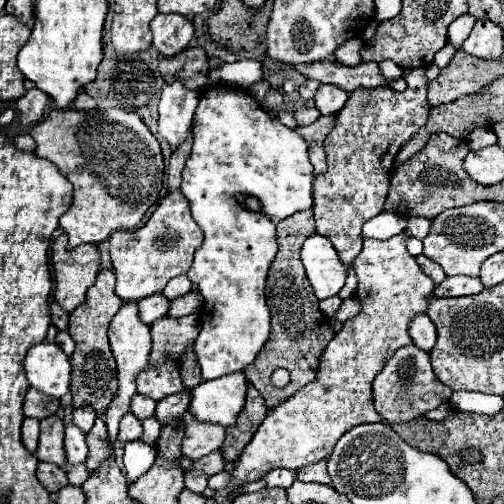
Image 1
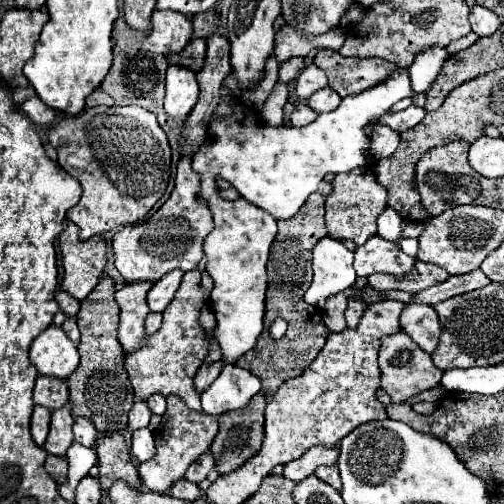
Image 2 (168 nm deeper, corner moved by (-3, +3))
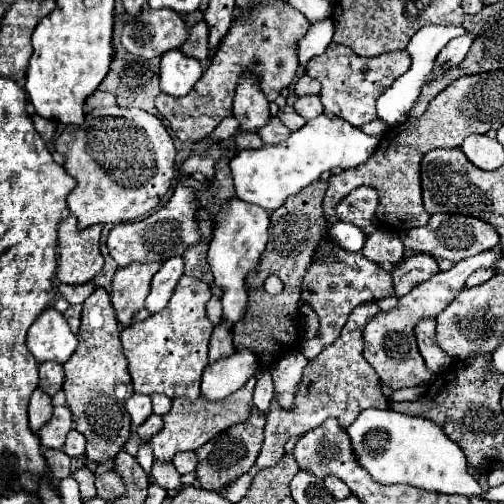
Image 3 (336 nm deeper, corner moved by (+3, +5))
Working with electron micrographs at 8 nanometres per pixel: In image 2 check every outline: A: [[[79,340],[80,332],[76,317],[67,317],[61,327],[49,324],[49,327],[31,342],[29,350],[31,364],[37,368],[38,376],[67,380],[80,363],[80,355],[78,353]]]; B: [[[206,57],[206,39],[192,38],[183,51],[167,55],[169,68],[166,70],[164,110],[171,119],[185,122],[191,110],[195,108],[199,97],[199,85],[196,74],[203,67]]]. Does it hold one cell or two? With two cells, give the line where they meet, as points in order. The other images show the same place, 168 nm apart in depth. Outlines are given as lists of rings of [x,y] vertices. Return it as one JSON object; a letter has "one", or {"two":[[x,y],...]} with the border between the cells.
{"A":{"two":[[61,326],[66,336],[77,346]]},"B":{"two":[[169,64],[186,66],[195,74]]}}

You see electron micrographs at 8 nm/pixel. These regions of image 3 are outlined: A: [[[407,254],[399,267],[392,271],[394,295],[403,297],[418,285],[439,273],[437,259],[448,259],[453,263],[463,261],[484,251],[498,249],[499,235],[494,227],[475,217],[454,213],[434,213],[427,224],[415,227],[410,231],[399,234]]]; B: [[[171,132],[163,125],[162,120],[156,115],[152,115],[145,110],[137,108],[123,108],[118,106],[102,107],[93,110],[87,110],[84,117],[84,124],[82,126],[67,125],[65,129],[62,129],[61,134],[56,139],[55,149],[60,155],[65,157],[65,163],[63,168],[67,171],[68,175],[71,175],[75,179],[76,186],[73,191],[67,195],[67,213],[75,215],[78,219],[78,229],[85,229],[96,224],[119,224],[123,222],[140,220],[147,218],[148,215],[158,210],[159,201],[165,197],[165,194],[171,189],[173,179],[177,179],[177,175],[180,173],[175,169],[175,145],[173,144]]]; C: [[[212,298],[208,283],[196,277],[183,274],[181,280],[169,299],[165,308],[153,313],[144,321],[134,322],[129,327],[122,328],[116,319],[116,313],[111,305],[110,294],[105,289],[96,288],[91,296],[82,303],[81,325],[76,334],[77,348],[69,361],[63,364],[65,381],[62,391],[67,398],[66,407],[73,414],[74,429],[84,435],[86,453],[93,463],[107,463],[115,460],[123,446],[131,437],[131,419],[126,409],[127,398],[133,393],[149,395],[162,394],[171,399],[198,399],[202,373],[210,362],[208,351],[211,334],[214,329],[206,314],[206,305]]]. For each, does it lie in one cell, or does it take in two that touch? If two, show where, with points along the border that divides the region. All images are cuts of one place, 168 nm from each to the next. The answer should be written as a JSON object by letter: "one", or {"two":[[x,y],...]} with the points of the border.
{"A":{"two":[[409,253],[424,252],[436,259]]},"B":"one","C":{"two":[[121,327],[119,329],[119,339],[127,360],[127,369],[134,392]]}}

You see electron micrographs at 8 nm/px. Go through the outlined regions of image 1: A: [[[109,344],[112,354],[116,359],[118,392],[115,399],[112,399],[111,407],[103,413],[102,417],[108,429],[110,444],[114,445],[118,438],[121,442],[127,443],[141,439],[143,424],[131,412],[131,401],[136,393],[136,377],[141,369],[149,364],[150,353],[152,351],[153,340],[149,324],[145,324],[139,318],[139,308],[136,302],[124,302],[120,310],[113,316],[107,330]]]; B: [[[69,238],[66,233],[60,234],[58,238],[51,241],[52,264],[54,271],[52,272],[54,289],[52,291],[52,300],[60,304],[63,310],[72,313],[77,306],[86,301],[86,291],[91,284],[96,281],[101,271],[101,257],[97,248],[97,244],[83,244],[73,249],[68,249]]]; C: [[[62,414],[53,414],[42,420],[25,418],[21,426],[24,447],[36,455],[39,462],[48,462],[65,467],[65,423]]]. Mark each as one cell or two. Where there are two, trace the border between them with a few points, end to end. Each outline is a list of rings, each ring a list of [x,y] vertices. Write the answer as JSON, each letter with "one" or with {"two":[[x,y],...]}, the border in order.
{"A":{"two":[[130,411],[119,420],[117,437]]},"B":"one","C":{"two":[[40,421],[38,424],[38,440],[35,453]]}}

